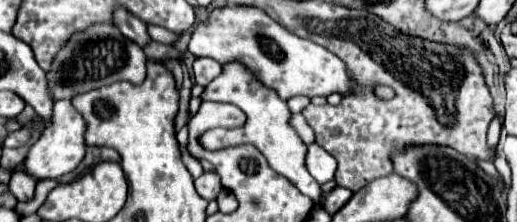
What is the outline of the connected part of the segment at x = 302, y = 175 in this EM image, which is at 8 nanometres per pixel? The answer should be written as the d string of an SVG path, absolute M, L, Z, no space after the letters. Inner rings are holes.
M227 64L227 66L223 66L223 74L217 76L215 80L211 80L205 86L201 98L203 100L215 100L215 102L231 102L231 104L239 106L247 114L247 122L241 128L233 128L233 130L213 128L205 136L201 136L201 144L205 148L215 150L215 148L235 146L235 144L253 144L267 158L269 166L277 174L291 180L315 204L321 202L321 196L323 196L321 186L315 182L315 178L305 168L307 146L301 142L297 132L289 126L289 108L281 98L277 98L275 90L269 90L267 86L263 86L255 76L245 72L239 64Z

